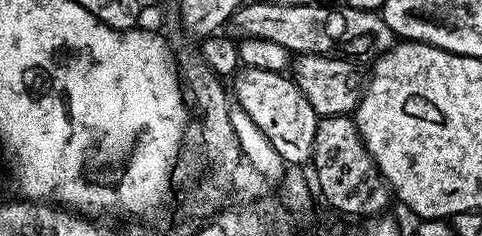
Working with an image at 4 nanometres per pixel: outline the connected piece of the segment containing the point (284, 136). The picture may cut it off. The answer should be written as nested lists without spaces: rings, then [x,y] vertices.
[[[241,67],[234,77],[234,83],[234,104],[246,111],[251,121],[266,134],[274,150],[284,159],[285,165],[307,165],[312,158],[318,117],[314,106],[306,102],[306,94],[302,94],[295,79],[282,72]]]

